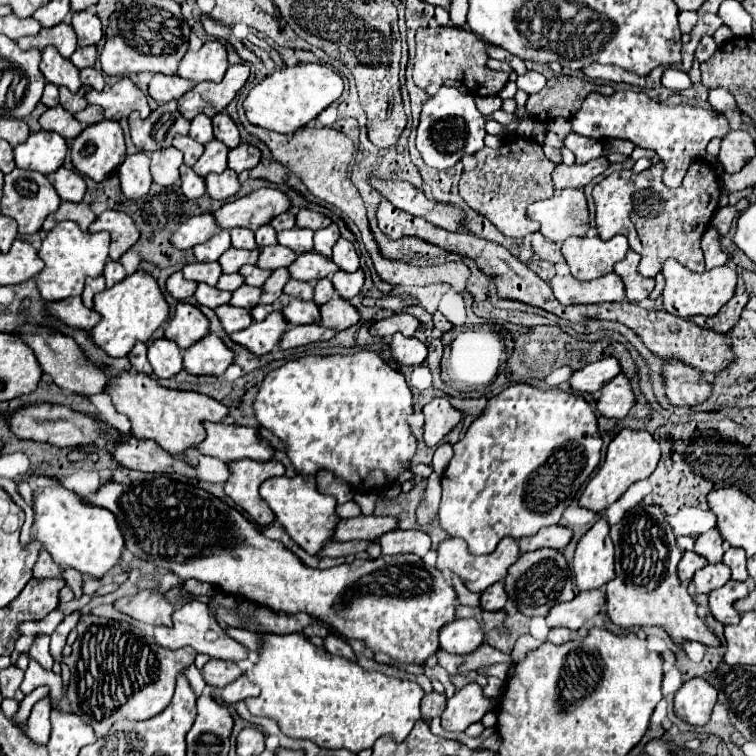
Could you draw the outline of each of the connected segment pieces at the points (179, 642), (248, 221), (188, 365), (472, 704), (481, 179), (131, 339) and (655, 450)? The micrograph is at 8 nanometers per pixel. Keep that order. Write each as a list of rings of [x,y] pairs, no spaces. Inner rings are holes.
[[[188,601],[186,605],[182,605],[180,609],[174,611],[172,615],[174,625],[172,627],[154,627],[154,637],[158,641],[158,645],[166,647],[166,649],[180,649],[180,647],[192,647],[198,653],[206,653],[214,659],[226,659],[226,661],[242,661],[248,657],[248,649],[244,645],[240,645],[238,641],[234,641],[230,635],[226,635],[226,629],[220,627],[220,623],[216,621],[216,617],[210,613],[208,605],[200,603],[200,601]]]
[[[258,189],[246,197],[228,201],[214,211],[216,225],[230,231],[234,227],[246,227],[256,231],[260,225],[270,223],[276,215],[288,211],[290,201],[278,189]]]
[[[206,335],[192,347],[184,351],[184,369],[190,375],[214,375],[226,371],[226,367],[234,361],[234,353],[216,337]]]
[[[468,683],[448,699],[442,713],[442,727],[446,731],[466,731],[468,725],[480,721],[488,711],[494,711],[492,701],[482,695],[480,685]]]
[[[508,137],[500,149],[484,147],[476,153],[478,165],[474,171],[462,173],[460,195],[470,209],[484,215],[502,235],[522,239],[538,231],[538,223],[526,217],[526,207],[534,201],[550,199],[554,195],[554,185],[550,173],[554,163],[542,153],[536,141]]]
[[[138,271],[116,283],[112,289],[94,295],[92,309],[100,315],[100,321],[88,331],[90,339],[110,357],[128,355],[138,341],[146,343],[152,333],[168,319],[168,303],[164,301],[164,295],[158,289],[154,277],[144,271]]]
[[[622,429],[612,443],[608,445],[608,453],[606,459],[602,463],[602,467],[598,469],[598,473],[588,481],[584,493],[580,495],[580,507],[590,509],[594,513],[604,511],[606,507],[610,507],[614,501],[618,501],[626,489],[636,483],[642,481],[646,477],[652,475],[652,471],[656,469],[660,459],[660,445],[658,441],[654,441],[654,437],[648,431],[632,431],[632,429]]]

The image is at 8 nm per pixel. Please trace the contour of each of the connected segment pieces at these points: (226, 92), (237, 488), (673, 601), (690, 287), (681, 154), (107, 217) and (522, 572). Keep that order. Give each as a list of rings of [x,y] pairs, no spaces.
[[[244,63],[230,65],[226,71],[226,77],[220,83],[198,83],[194,89],[184,93],[178,99],[178,111],[184,119],[194,119],[198,113],[204,113],[208,117],[214,117],[220,113],[242,89],[242,85],[248,81],[250,69]]]
[[[250,459],[230,463],[230,479],[224,485],[224,491],[236,505],[240,505],[260,527],[274,523],[274,513],[266,501],[258,495],[260,485],[270,477],[284,475],[286,469],[278,461],[258,463]]]
[[[656,505],[632,507],[618,525],[610,527],[610,537],[612,537],[614,547],[616,547],[616,577],[606,585],[606,605],[608,605],[608,617],[612,619],[612,623],[622,627],[622,629],[628,629],[632,625],[636,625],[636,627],[658,625],[670,635],[670,639],[678,647],[682,647],[686,641],[698,641],[702,645],[720,647],[718,637],[698,617],[698,613],[696,613],[698,603],[686,591],[686,587],[682,587],[682,583],[678,579],[676,565],[680,561],[680,549],[676,547],[676,537],[674,537],[672,529],[666,521],[664,511]]]
[[[674,259],[664,261],[662,275],[666,279],[666,287],[662,293],[664,311],[668,311],[676,317],[684,317],[684,319],[690,319],[694,315],[706,315],[706,317],[716,315],[720,311],[720,307],[732,299],[734,287],[736,287],[736,277],[738,277],[736,271],[726,267],[726,265],[714,267],[714,269],[704,271],[704,273],[692,273],[690,269],[682,267]]]
[[[632,89],[616,91],[610,97],[590,93],[570,123],[574,133],[590,139],[598,141],[626,139],[632,141],[636,147],[656,151],[656,155],[664,163],[662,181],[668,187],[678,187],[690,163],[704,159],[706,145],[714,137],[722,139],[730,131],[728,119],[714,109],[696,105],[664,105],[650,99],[644,91],[632,91]]]
[[[104,211],[96,217],[96,221],[90,225],[88,229],[90,233],[96,231],[108,231],[112,237],[110,243],[110,259],[118,261],[120,255],[124,255],[140,237],[138,227],[134,225],[134,221],[122,213],[122,211]]]
[[[538,549],[520,555],[520,559],[508,569],[508,575],[504,579],[504,589],[510,601],[518,607],[518,611],[522,611],[528,617],[536,617],[536,615],[546,617],[546,611],[552,609],[554,605],[574,599],[570,565],[564,559],[564,555],[554,549]]]

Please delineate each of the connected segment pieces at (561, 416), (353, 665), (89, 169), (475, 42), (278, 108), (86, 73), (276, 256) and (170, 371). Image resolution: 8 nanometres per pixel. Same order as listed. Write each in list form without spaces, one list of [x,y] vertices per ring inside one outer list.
[[[524,383],[508,387],[506,391],[502,391],[500,395],[496,395],[496,397],[492,397],[488,401],[486,411],[470,425],[464,439],[460,439],[454,445],[454,457],[452,457],[450,465],[446,467],[446,471],[442,475],[442,501],[440,501],[440,525],[442,525],[442,529],[450,537],[464,539],[468,543],[470,553],[488,555],[488,553],[492,553],[496,549],[496,545],[498,545],[498,541],[502,537],[522,539],[522,537],[536,535],[542,527],[556,525],[560,521],[564,509],[570,505],[570,501],[580,491],[582,483],[598,467],[598,463],[600,463],[600,447],[602,447],[602,437],[600,437],[600,431],[598,431],[598,425],[596,425],[596,415],[592,411],[592,405],[586,403],[580,395],[566,393],[566,391],[560,391],[560,389],[536,389],[536,387],[530,387],[530,385],[524,385]]]
[[[300,633],[262,635],[258,663],[248,671],[248,677],[262,689],[258,697],[246,699],[246,705],[252,715],[270,717],[278,723],[280,731],[286,737],[308,739],[324,749],[348,749],[352,753],[360,753],[362,749],[370,749],[376,739],[384,735],[390,735],[394,741],[402,743],[412,731],[414,723],[422,717],[420,701],[424,697],[424,691],[418,683],[388,677],[380,671],[366,671],[356,661],[330,655],[326,653],[326,649],[312,645]]]
[[[100,121],[86,127],[72,141],[72,165],[84,177],[100,183],[126,159],[124,135],[118,121]]]
[[[424,27],[416,31],[416,57],[414,57],[414,83],[426,89],[430,83],[444,85],[446,79],[462,81],[472,95],[498,95],[506,85],[508,73],[490,71],[486,67],[486,43],[472,31],[456,27]]]
[[[300,63],[296,67],[284,67],[282,71],[276,71],[258,83],[244,99],[244,111],[252,125],[288,135],[300,127],[306,127],[330,103],[334,103],[342,95],[342,87],[342,77],[332,67]]]
[[[82,69],[80,71],[80,81],[82,81],[82,85],[92,87],[96,91],[102,91],[104,89],[104,77],[96,69]]]
[[[274,245],[274,247],[264,247],[258,255],[258,267],[260,269],[280,269],[280,267],[288,267],[292,261],[296,259],[296,253],[288,247],[282,245]]]
[[[156,339],[148,347],[148,361],[158,379],[176,377],[182,371],[182,355],[174,341]]]

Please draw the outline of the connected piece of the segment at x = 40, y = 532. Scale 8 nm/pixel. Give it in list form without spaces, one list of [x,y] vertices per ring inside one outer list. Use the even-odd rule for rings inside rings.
[[[58,483],[46,487],[34,501],[36,539],[46,547],[52,559],[62,567],[74,567],[84,575],[102,579],[114,565],[120,563],[124,537],[114,515],[108,509],[86,505],[76,493]]]

